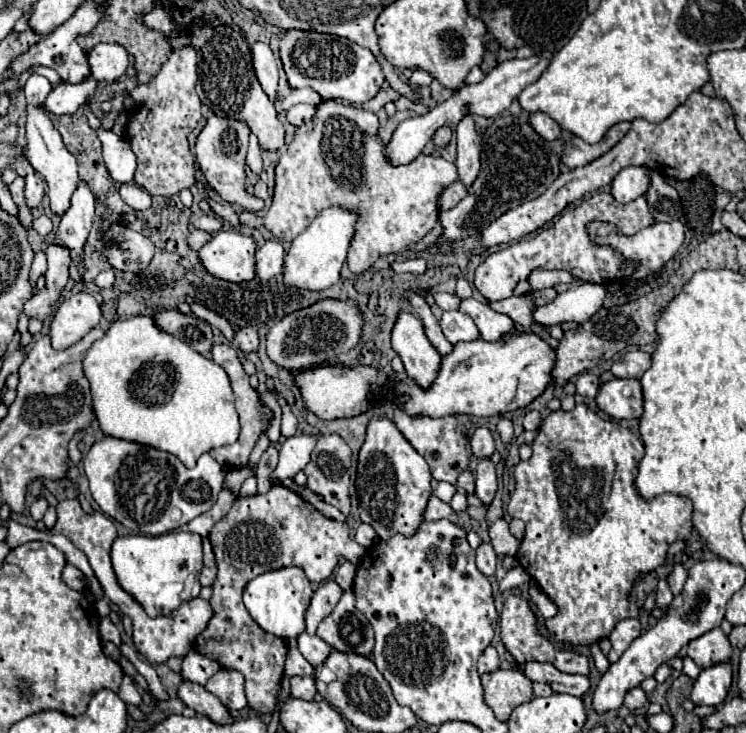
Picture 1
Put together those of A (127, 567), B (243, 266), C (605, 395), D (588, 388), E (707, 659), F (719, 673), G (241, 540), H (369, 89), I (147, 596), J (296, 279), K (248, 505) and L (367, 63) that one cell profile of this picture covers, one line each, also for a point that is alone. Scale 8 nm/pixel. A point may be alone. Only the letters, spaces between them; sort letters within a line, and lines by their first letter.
A I
B
C
D
E
F
G K
H L
J

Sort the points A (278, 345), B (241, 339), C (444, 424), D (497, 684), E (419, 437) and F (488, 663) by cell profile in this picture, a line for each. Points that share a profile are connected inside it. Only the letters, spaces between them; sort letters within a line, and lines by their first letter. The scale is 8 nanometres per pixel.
A
B
C E
D
F

